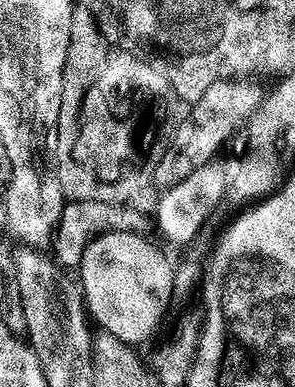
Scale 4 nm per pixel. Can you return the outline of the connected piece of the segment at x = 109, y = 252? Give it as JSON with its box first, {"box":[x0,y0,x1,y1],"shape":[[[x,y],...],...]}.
{"box":[80,231,175,345],"shape":[[[109,231],[98,235],[84,249],[80,272],[80,288],[85,308],[89,316],[99,324],[101,330],[112,337],[120,337],[120,341],[131,345],[139,345],[150,338],[162,319],[162,314],[169,309],[174,299],[175,264],[154,243],[146,240],[145,234],[137,231]]]}

